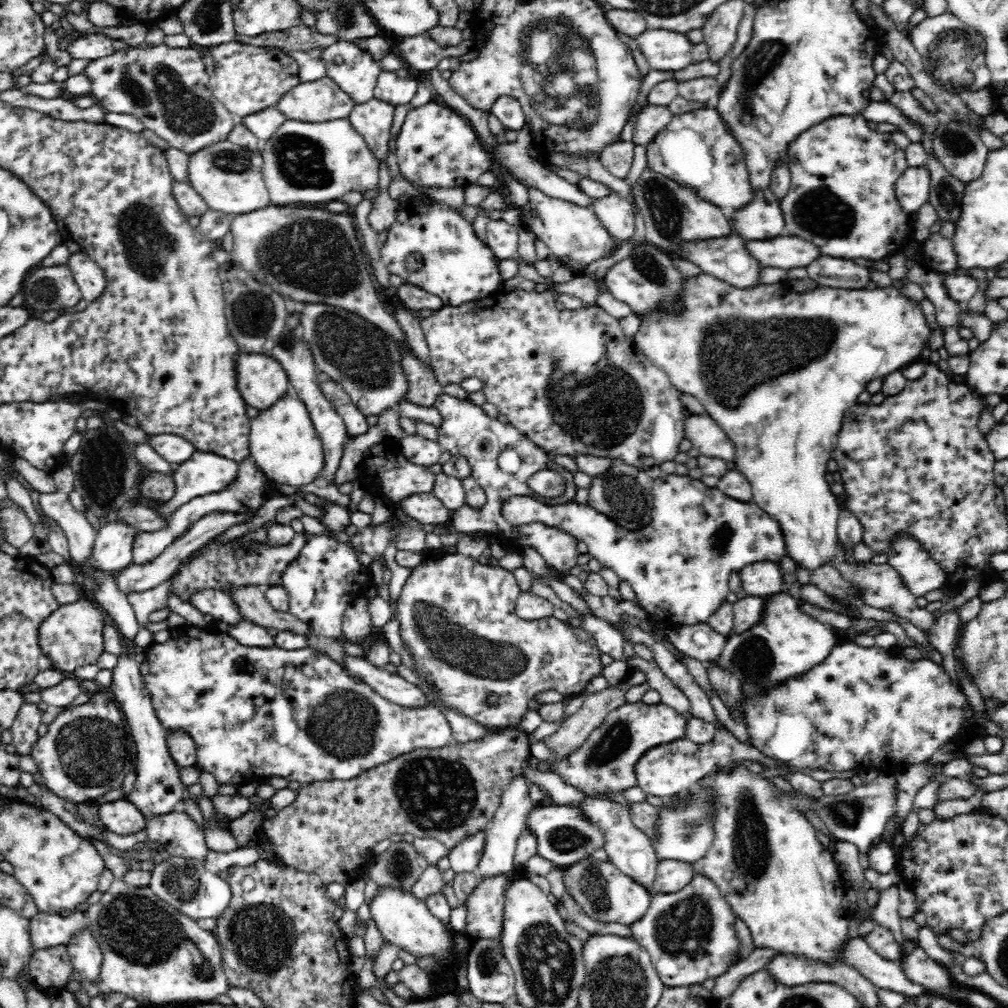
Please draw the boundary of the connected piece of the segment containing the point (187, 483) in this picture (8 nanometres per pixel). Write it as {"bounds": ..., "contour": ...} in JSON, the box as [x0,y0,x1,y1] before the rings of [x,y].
{"bounds":[154,451,239,518],"contour":[[[196,451],[188,462],[176,466],[173,476],[175,493],[168,502],[164,502],[154,511],[158,510],[164,517],[170,518],[179,506],[196,496],[228,490],[236,482],[238,470],[239,462],[217,454]]]}

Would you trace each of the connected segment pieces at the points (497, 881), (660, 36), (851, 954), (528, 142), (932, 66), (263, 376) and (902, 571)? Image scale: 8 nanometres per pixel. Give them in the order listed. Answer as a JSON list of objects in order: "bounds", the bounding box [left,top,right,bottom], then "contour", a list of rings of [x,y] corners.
[{"bounds":[465,873,510,940],"contour":[[[508,873],[480,880],[479,887],[468,898],[465,935],[471,940],[502,939],[504,934],[504,891],[510,884]]]},{"bounds":[636,29,693,71],"contour":[[[646,29],[636,37],[652,69],[680,71],[692,65],[693,43],[685,34],[664,29]]]},{"bounds":[844,937,931,999],"contour":[[[852,937],[844,948],[844,959],[848,966],[854,967],[862,976],[874,983],[879,988],[890,988],[906,995],[907,999],[923,994],[931,994],[925,986],[912,982],[906,973],[900,960],[892,960],[882,957],[878,951],[874,951],[863,937]]]},{"bounds":[492,124,595,208],"contour":[[[526,124],[524,128],[519,130],[517,140],[512,143],[507,143],[506,145],[500,146],[501,153],[497,156],[492,152],[494,160],[500,162],[500,166],[505,164],[509,170],[515,174],[519,181],[524,183],[528,188],[535,188],[541,190],[546,196],[550,198],[556,198],[557,200],[562,200],[565,202],[573,203],[574,205],[591,208],[595,204],[595,200],[588,197],[588,194],[584,193],[580,189],[580,185],[570,183],[564,178],[552,173],[552,171],[546,169],[540,161],[538,161],[538,156],[532,152],[533,145],[533,135],[531,125]]]},{"bounds":[908,11,992,93],"contour":[[[946,11],[938,16],[926,17],[908,35],[921,54],[924,71],[938,84],[946,85],[954,93],[962,89],[978,92],[990,86],[992,74],[986,65],[984,35],[962,22],[954,13]]]},{"bounds":[236,353,291,411],"contour":[[[242,353],[236,362],[236,384],[244,401],[259,411],[268,410],[291,391],[288,374],[274,357]]]},{"bounds":[887,534,946,598],"contour":[[[898,534],[896,536],[893,554],[888,557],[887,564],[898,573],[900,584],[906,587],[914,598],[925,597],[933,590],[942,589],[946,584],[946,573],[926,555],[926,551],[920,550],[920,545],[915,538],[909,538],[910,534]]]}]

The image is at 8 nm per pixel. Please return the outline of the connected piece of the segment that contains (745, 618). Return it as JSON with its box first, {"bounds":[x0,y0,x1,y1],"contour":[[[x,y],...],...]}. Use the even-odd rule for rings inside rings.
{"bounds":[733,596,767,633],"contour":[[[747,596],[733,604],[735,633],[744,633],[759,626],[765,618],[767,598]]]}

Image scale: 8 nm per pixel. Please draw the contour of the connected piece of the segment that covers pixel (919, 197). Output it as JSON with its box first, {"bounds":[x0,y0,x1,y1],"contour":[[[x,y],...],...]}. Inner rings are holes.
{"bounds":[896,166,930,214],"contour":[[[909,166],[896,182],[896,197],[902,207],[910,214],[918,211],[924,204],[929,203],[930,169],[924,166]]]}

